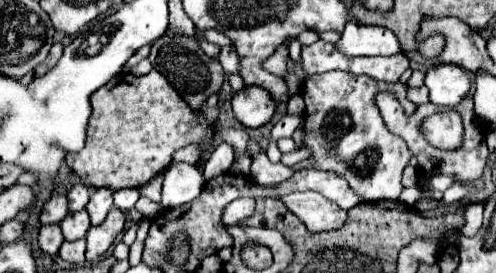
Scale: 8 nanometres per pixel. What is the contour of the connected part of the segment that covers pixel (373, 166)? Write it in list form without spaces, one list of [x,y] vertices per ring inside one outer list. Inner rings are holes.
[[[327,71],[319,75],[311,75],[303,83],[303,99],[305,99],[305,135],[303,147],[311,151],[311,167],[319,171],[331,171],[341,175],[363,201],[379,201],[379,199],[397,199],[401,193],[401,173],[411,159],[411,151],[405,147],[405,141],[393,135],[373,101],[375,93],[381,89],[391,89],[397,93],[397,99],[405,107],[405,113],[411,115],[417,105],[407,99],[407,85],[397,83],[381,83],[367,75],[353,75],[347,71]],[[345,115],[357,125],[345,131]]]

